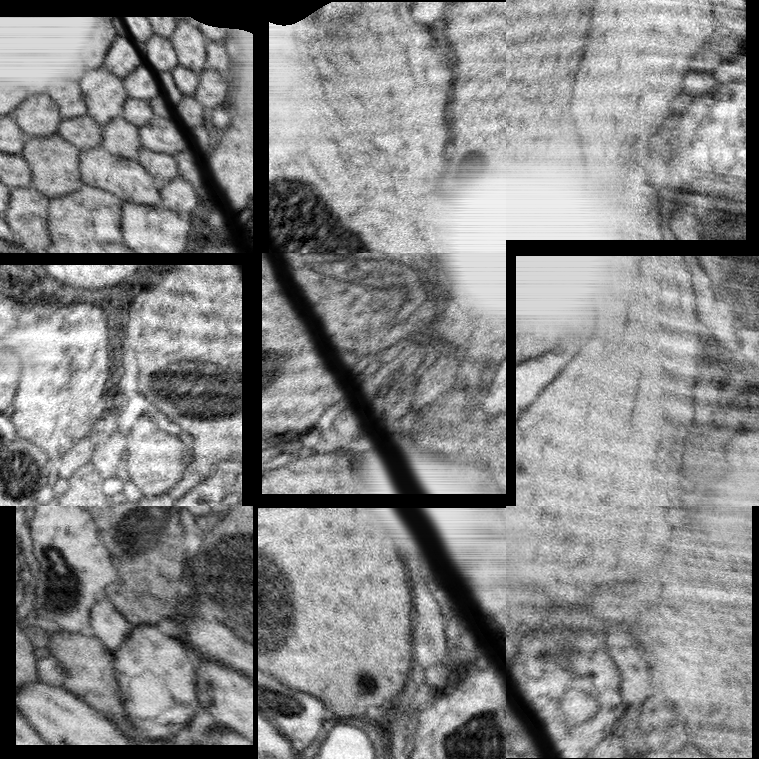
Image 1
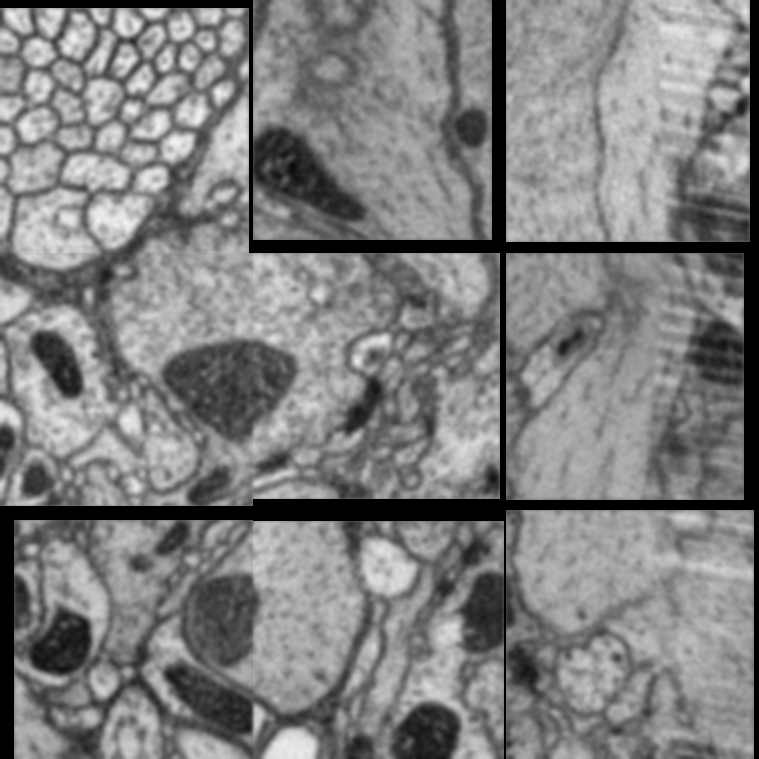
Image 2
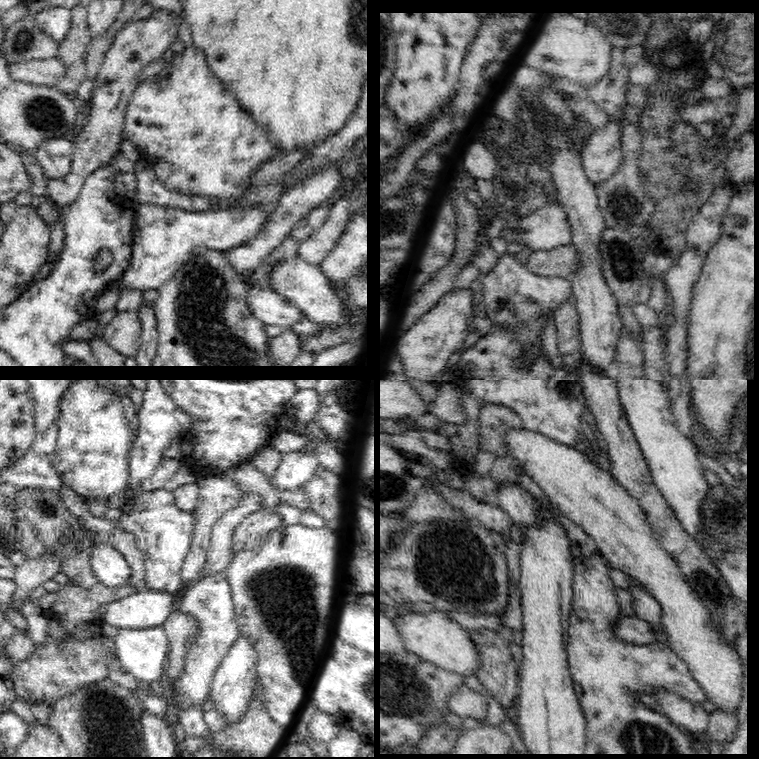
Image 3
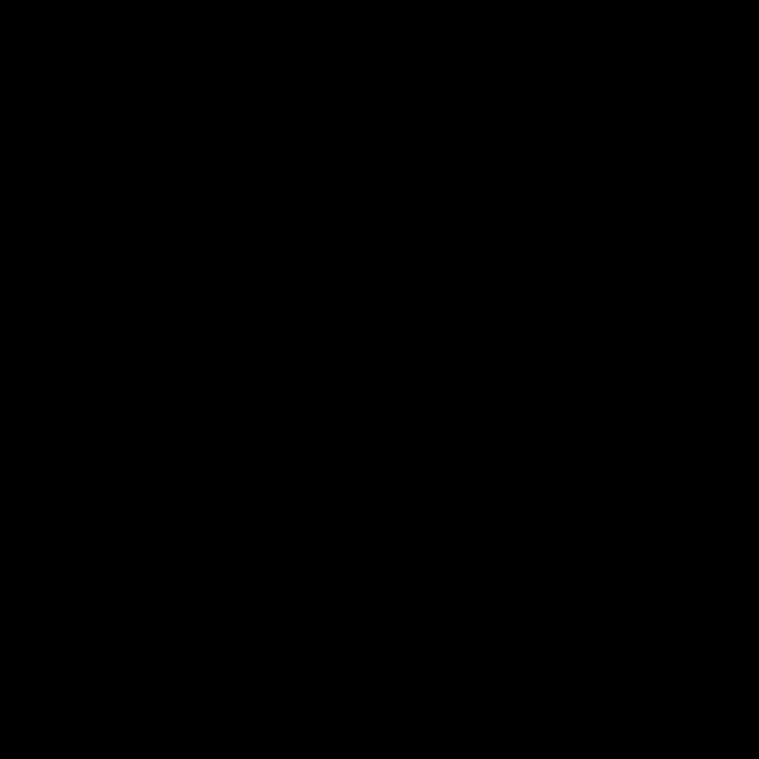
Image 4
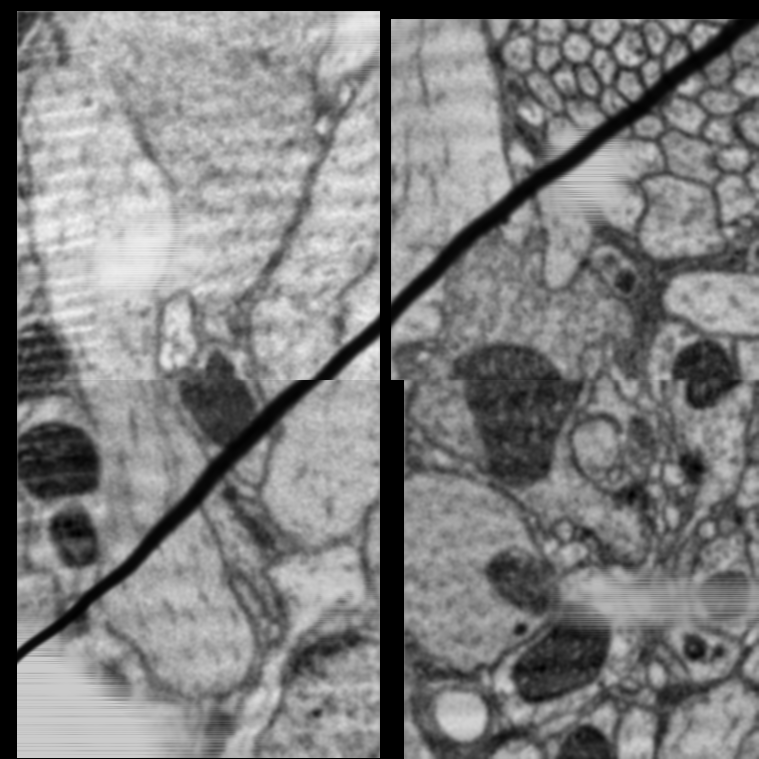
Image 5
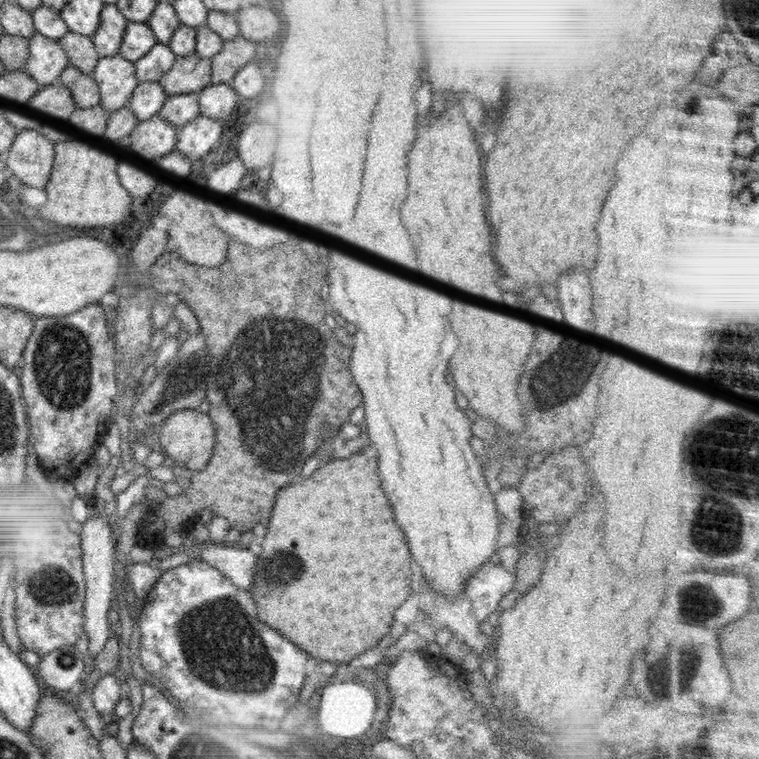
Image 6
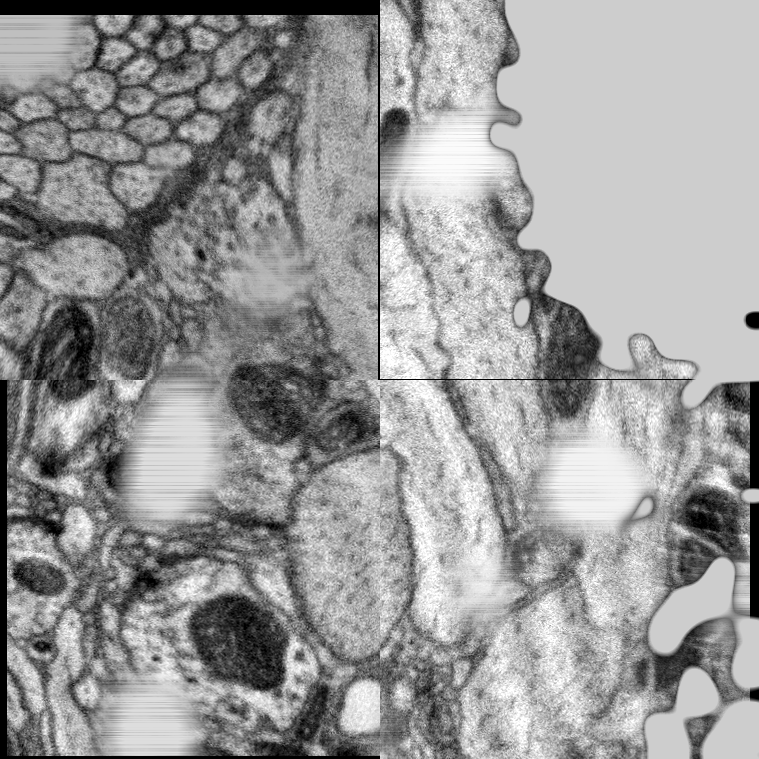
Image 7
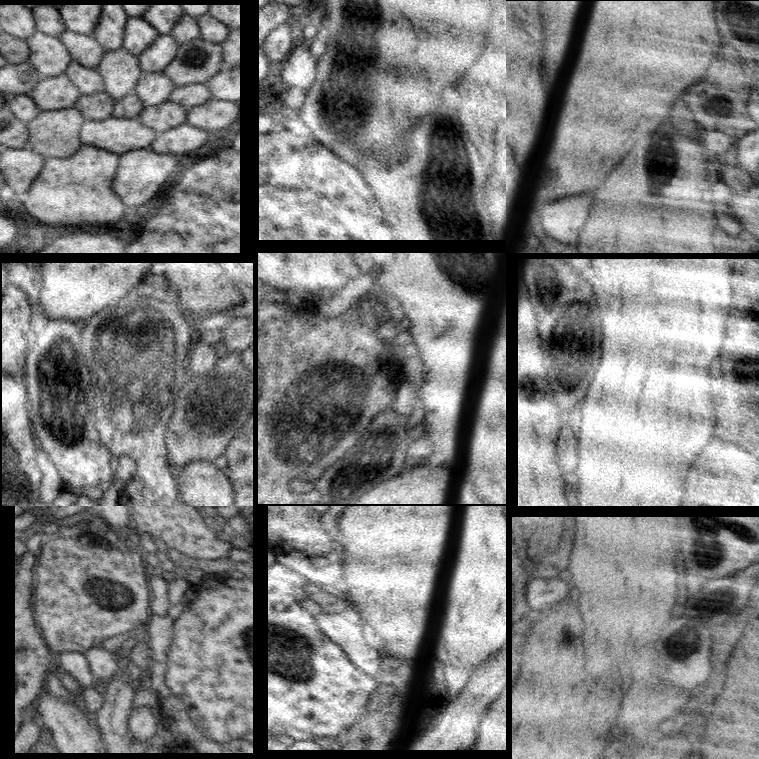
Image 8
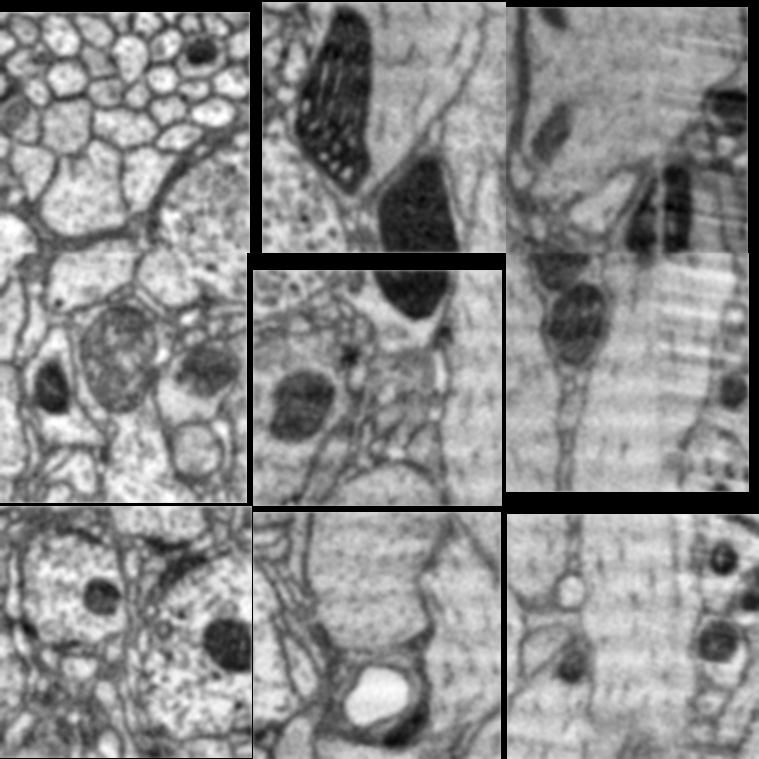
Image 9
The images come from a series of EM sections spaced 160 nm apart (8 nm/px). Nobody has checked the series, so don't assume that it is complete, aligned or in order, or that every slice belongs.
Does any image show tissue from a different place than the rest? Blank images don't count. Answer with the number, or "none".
3

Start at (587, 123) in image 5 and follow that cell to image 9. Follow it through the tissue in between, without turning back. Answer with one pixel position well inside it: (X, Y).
(203, 57)

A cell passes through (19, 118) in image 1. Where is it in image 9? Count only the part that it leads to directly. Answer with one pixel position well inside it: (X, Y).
(67, 79)

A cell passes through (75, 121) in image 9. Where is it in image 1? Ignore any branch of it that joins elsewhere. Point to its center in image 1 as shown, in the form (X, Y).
(53, 163)

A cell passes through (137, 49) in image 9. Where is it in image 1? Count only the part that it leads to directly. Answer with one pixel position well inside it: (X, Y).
(102, 90)

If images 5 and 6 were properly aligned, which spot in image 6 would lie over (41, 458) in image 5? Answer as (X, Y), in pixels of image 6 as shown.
(740, 451)

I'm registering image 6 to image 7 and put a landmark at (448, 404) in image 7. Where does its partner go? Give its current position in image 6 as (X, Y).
(446, 398)

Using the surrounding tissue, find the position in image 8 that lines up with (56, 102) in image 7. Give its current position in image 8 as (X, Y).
(75, 93)

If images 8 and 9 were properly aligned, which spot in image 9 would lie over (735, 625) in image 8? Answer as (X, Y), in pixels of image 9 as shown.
(756, 631)

